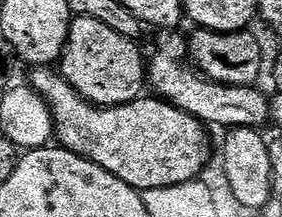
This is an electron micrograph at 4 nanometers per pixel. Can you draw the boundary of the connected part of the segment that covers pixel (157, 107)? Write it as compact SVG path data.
M34 68L29 73L29 89L36 91L48 104L54 121L56 142L63 150L88 156L91 162L103 166L105 170L112 172L112 176L124 180L124 184L139 192L172 188L173 185L188 184L203 177L202 169L210 162L211 131L206 123L193 118L188 112L176 108L171 102L163 102L157 96L143 96L123 106L94 106L84 101L66 83L61 73L50 68Z

